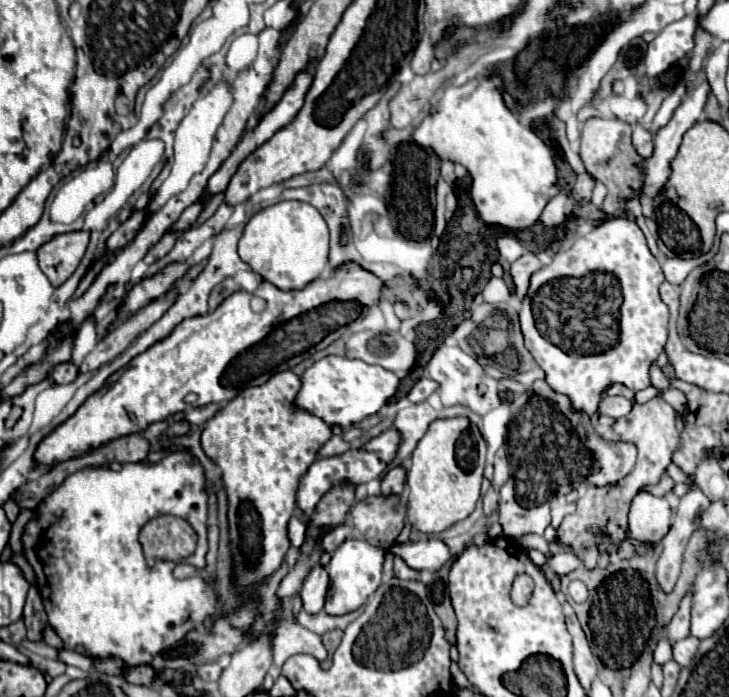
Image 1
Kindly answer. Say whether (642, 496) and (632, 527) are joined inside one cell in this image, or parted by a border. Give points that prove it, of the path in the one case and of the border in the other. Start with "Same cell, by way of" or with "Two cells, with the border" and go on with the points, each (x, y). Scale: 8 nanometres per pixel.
Same cell, by way of (641, 512)

